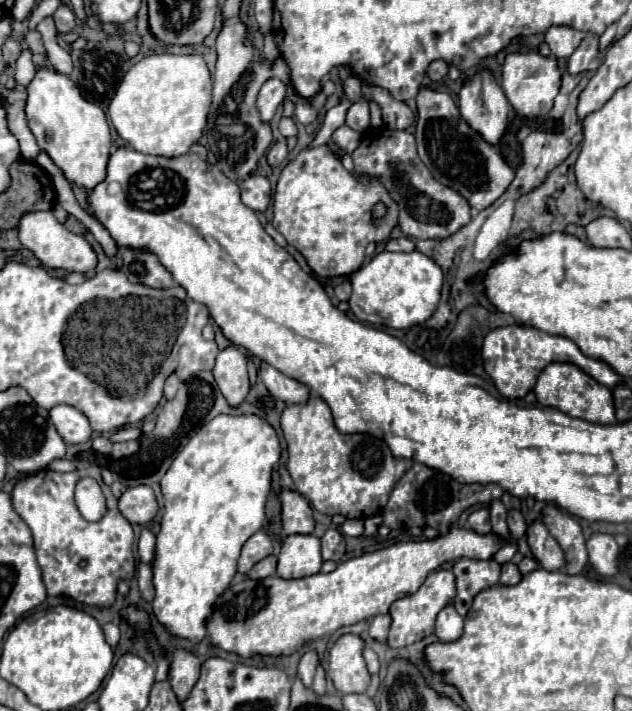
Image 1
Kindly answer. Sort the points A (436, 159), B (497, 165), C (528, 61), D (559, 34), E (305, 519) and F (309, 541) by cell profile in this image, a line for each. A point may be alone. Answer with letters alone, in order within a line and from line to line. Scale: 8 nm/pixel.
A B
C
D
E
F

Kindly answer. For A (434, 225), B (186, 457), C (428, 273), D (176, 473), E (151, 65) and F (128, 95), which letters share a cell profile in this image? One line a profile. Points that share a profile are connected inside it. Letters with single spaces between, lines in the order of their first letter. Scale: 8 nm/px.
A
B D
C
E F

